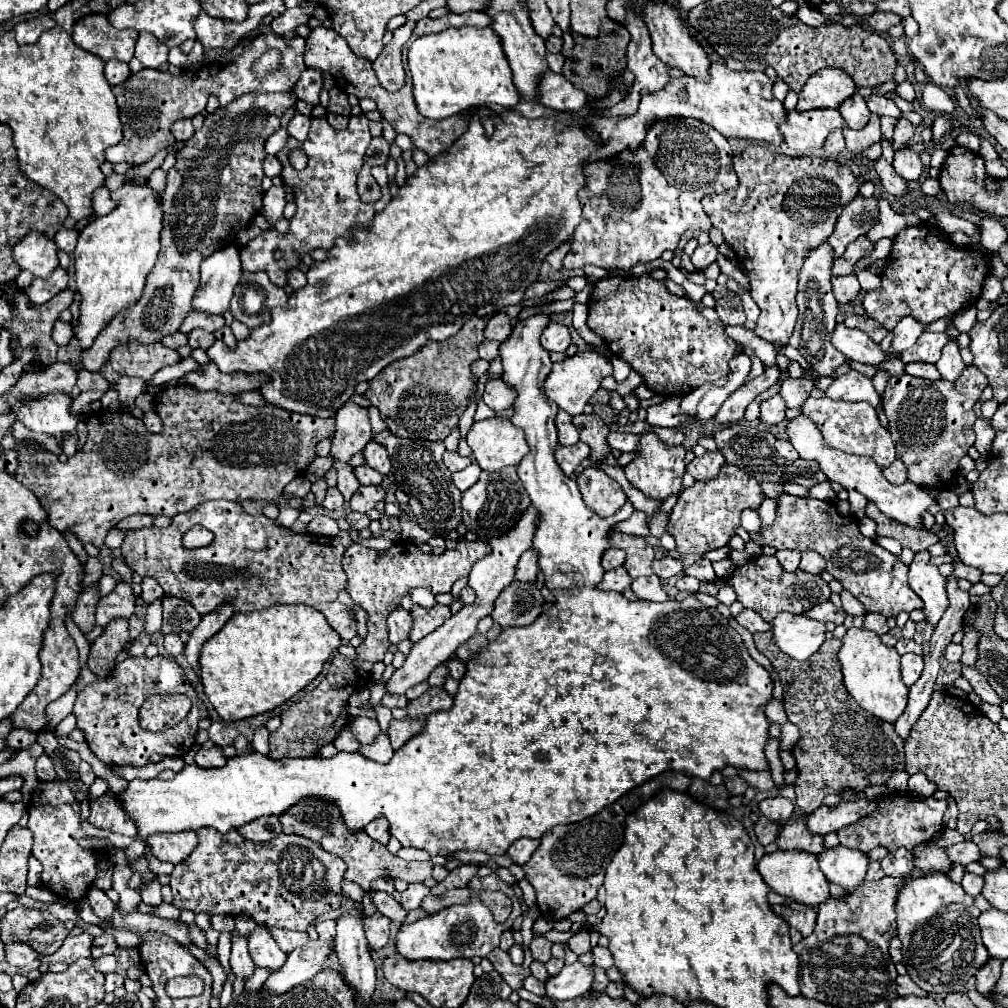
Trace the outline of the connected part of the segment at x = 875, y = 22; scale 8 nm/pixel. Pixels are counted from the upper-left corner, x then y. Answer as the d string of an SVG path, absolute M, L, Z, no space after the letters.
M874 12L870 16L866 16L866 24L878 32L878 34L886 34L886 30L894 24L900 24L902 18L898 14L892 14L892 12Z

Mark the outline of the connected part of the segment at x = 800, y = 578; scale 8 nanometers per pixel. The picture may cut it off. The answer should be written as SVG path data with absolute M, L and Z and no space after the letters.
M758 556L750 558L746 564L738 566L726 580L730 588L734 588L738 602L744 608L750 608L758 612L766 622L772 622L780 612L792 612L792 614L804 614L810 608L814 608L820 602L830 600L830 588L828 584L816 576L816 574L806 574L800 568L796 572L786 572L776 556Z

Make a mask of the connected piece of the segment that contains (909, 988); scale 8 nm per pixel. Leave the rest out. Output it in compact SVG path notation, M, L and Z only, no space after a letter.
M908 974L906 976L898 976L896 984L898 984L898 994L900 996L910 996L910 994L914 994L914 996L928 996L920 986L916 986L912 982L912 978Z

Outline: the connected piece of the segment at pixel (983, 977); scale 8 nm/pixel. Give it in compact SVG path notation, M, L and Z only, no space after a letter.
M990 958L976 974L974 974L974 978L976 978L976 990L980 992L980 994L984 994L986 998L990 998L992 1000L992 988L994 988L994 984L996 984L996 980L1000 978L1000 960L994 960L994 958Z

